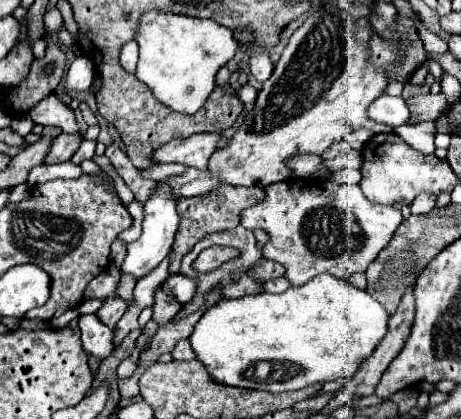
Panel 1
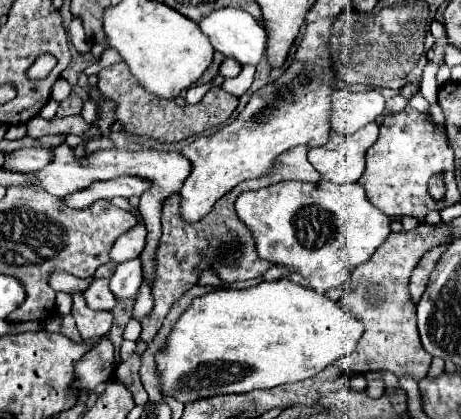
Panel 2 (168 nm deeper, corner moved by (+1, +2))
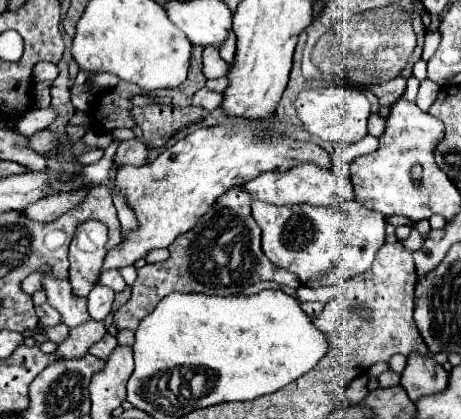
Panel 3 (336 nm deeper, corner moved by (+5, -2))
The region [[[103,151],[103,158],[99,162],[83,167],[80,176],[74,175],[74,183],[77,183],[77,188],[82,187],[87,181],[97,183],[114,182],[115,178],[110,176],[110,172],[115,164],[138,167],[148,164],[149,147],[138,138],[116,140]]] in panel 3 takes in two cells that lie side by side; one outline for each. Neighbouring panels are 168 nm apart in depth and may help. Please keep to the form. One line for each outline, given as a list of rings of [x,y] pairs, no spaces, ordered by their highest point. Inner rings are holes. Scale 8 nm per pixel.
[[[137,139],[120,140],[113,156],[114,164],[144,166],[147,165],[149,147],[144,141]]]
[[[118,140],[112,142],[103,150],[103,158],[101,158],[99,162],[83,167],[80,176],[74,175],[74,183],[77,183],[77,188],[82,187],[87,181],[97,183],[106,183],[108,181],[114,182],[115,178],[110,176],[110,172],[112,166],[115,165],[113,156],[115,156],[117,148],[119,148]]]

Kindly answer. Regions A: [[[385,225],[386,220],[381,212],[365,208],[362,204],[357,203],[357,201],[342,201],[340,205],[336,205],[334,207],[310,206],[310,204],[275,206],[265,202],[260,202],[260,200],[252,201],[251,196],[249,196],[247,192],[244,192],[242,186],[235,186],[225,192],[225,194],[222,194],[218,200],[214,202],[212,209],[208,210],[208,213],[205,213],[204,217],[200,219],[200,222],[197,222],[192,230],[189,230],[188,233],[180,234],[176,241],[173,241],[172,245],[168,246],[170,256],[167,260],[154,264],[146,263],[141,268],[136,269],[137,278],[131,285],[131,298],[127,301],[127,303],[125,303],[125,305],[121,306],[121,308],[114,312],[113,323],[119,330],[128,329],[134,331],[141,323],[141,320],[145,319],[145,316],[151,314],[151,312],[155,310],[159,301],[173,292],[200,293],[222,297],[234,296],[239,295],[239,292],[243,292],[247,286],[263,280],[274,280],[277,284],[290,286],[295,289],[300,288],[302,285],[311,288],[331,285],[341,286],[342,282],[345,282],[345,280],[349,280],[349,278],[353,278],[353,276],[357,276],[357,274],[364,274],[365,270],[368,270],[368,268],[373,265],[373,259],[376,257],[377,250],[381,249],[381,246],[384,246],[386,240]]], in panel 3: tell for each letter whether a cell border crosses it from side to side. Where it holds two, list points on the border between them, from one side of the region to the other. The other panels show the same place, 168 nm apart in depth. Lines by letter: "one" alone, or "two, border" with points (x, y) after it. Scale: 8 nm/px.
A: two, border (251, 200), (252, 218), (261, 232), (262, 252), (273, 264), (291, 272), (302, 284)

